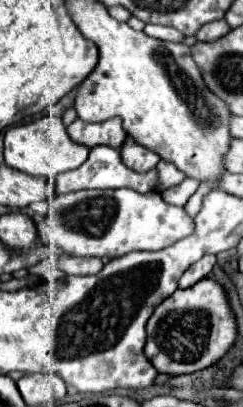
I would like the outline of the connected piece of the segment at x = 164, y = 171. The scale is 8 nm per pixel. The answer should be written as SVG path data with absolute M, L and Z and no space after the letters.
M161 160L161 162L157 164L157 170L159 170L159 176L161 176L159 192L165 190L165 188L171 188L171 186L177 186L177 184L185 178L185 174L179 172L179 168L177 168L175 164L165 162L165 160Z

